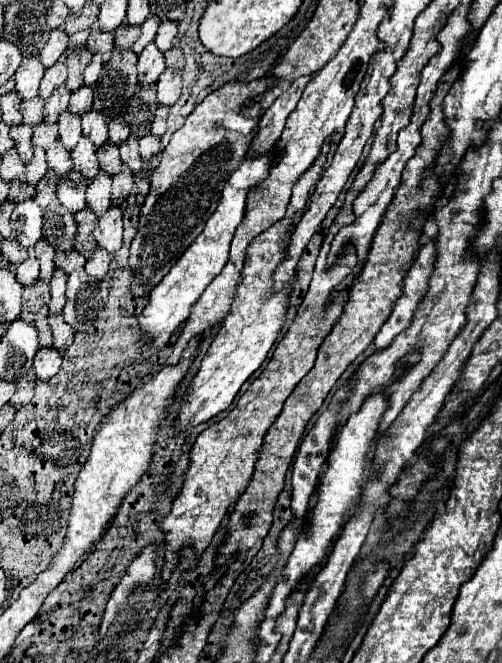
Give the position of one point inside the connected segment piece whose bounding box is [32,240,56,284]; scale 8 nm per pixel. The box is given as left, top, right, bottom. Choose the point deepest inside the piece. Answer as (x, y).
(44, 254)

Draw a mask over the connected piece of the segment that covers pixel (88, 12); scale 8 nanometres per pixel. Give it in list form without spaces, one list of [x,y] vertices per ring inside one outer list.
[[[86,2],[86,6],[82,8],[82,12],[68,16],[64,32],[66,32],[68,36],[72,36],[72,34],[76,34],[76,32],[80,32],[80,30],[88,30],[88,28],[92,28],[92,24],[96,22],[96,18],[98,18],[98,6],[94,6],[92,2]]]

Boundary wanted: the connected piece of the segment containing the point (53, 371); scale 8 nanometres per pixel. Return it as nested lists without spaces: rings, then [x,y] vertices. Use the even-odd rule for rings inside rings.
[[[40,348],[34,358],[34,374],[38,380],[48,382],[52,376],[58,374],[62,364],[62,356],[54,348]]]

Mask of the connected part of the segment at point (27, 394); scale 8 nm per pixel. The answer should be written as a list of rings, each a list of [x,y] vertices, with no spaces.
[[[32,372],[26,374],[26,378],[20,378],[20,380],[16,382],[16,392],[14,392],[10,404],[12,404],[14,408],[20,408],[20,406],[28,404],[28,402],[32,400],[32,396],[34,396],[34,386],[36,386],[36,378],[34,378]]]

